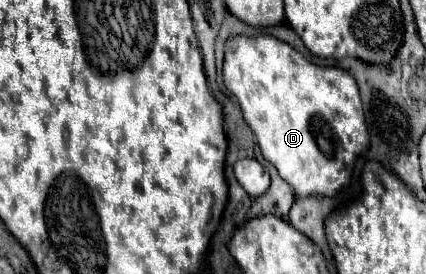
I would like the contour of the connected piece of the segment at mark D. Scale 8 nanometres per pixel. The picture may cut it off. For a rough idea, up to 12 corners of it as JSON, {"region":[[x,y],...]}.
{"region":[[235,36],[223,80],[295,196],[349,186],[353,76]]}

